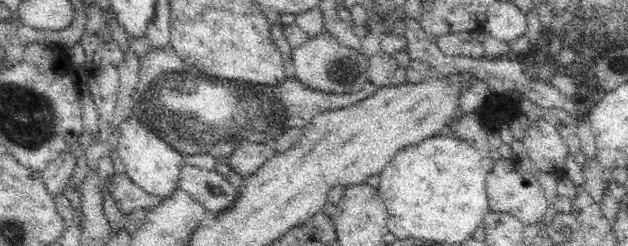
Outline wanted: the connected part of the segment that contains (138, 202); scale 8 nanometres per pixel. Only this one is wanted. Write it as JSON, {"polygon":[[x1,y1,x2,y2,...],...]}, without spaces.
{"polygon":[[115,173,109,177,109,181,111,185,108,191,115,200,118,210,125,217,128,217,133,209,149,210,163,201,161,197,150,195,141,187,137,187,126,173]]}

